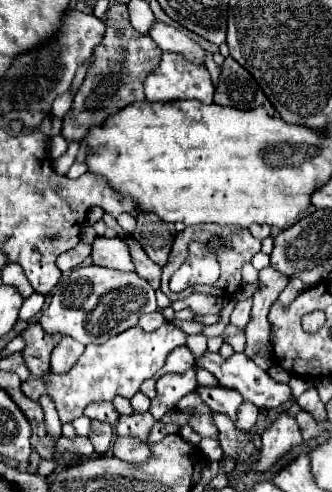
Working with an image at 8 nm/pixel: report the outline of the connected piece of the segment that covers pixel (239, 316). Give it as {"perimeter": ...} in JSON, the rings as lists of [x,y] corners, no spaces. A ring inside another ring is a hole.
{"perimeter":[[[247,298],[247,300],[239,300],[237,306],[235,306],[235,310],[231,312],[231,322],[233,322],[235,326],[239,326],[239,328],[247,326],[247,322],[249,322],[249,312],[251,312],[251,300],[249,300],[249,298]]]}

